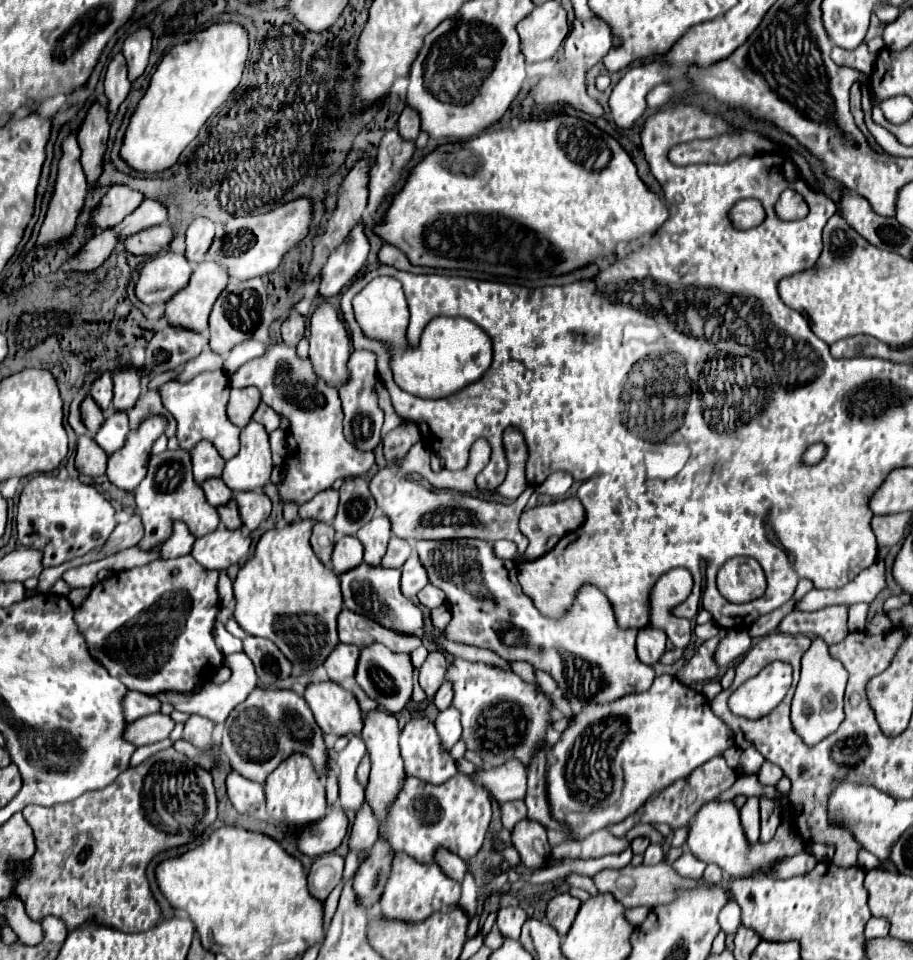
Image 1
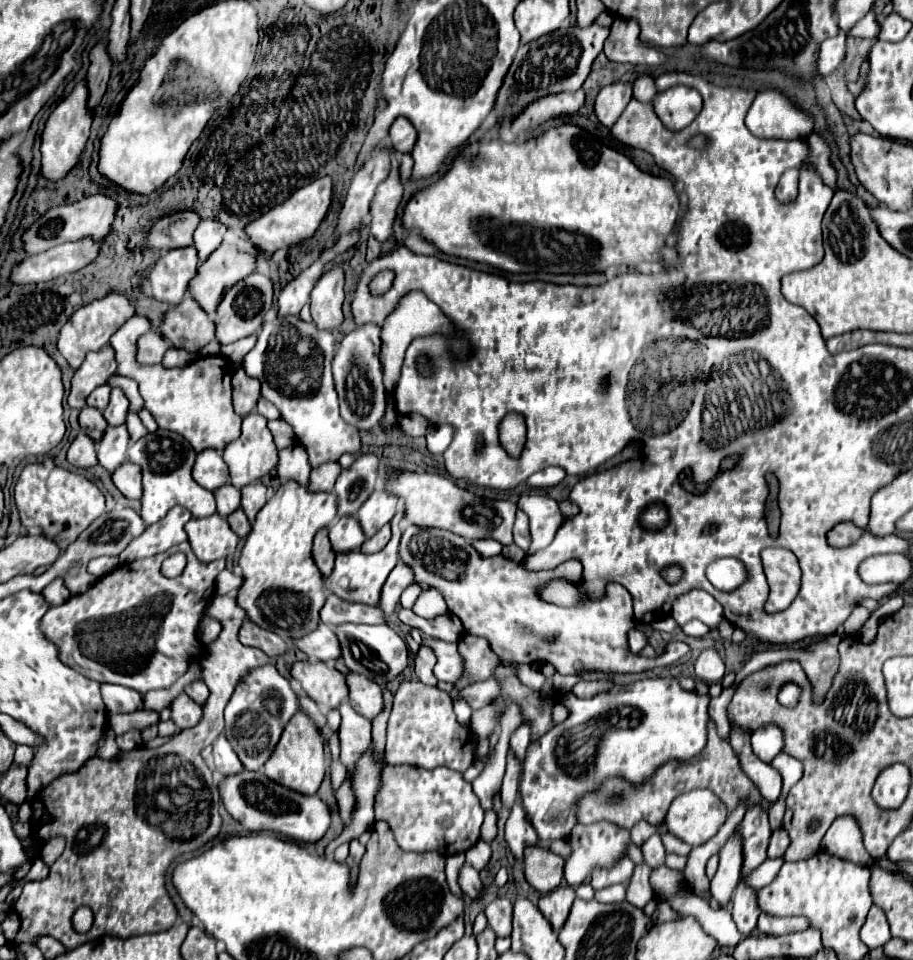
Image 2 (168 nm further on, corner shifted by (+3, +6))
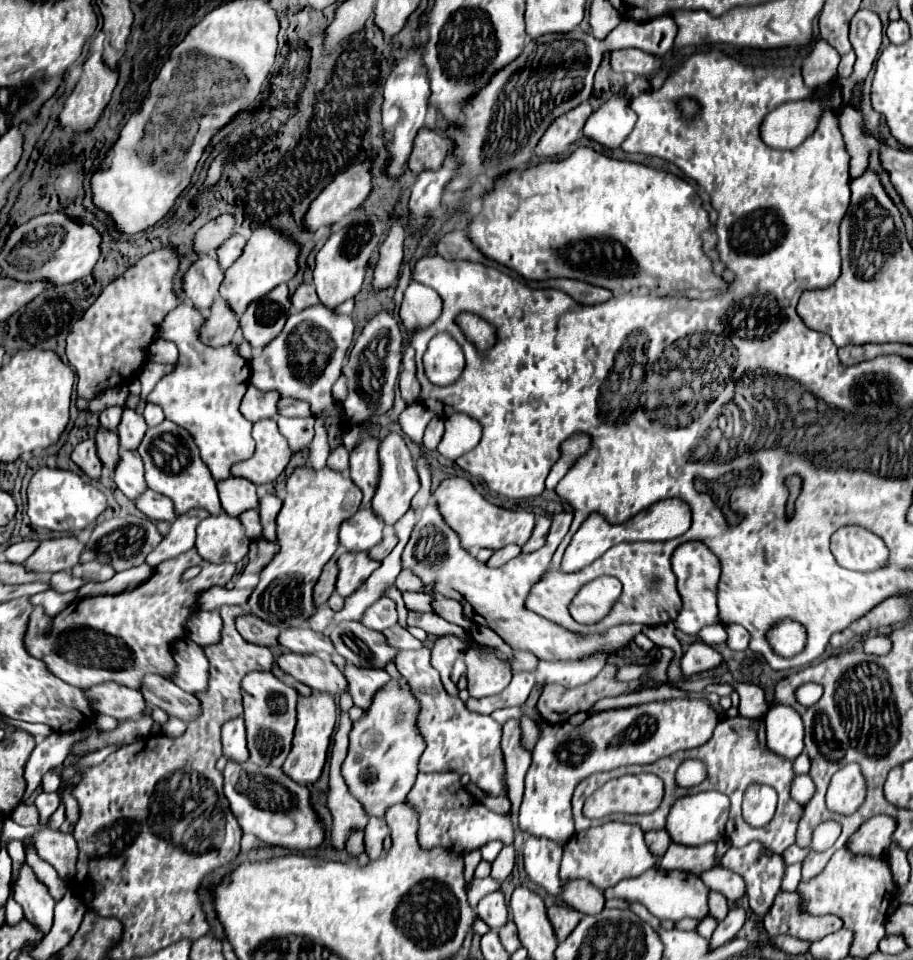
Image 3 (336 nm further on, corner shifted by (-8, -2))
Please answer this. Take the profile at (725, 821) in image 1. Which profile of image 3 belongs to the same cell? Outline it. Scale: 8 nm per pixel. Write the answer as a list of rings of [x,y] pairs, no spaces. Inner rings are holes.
[[[704,791],[678,799],[668,815],[668,835],[674,843],[682,845],[704,845],[718,843],[724,839],[724,827],[730,813],[730,799],[720,791]]]

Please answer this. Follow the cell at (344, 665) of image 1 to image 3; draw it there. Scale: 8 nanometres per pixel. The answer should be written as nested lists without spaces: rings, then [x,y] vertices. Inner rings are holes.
[[[286,629],[280,637],[280,645],[300,655],[334,655],[334,643],[330,637],[312,629]]]

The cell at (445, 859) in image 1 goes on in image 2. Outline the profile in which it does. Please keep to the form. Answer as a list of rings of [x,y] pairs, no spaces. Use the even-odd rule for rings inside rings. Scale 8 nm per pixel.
[[[465,865],[459,873],[459,885],[463,889],[465,895],[469,895],[471,899],[479,899],[481,893],[483,893],[483,881],[479,877],[479,873],[471,867],[471,865]]]

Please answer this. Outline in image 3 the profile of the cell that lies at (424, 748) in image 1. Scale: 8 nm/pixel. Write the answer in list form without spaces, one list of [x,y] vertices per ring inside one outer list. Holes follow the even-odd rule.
[[[422,647],[420,651],[402,651],[396,657],[396,669],[404,675],[410,685],[412,695],[420,703],[418,713],[418,733],[426,741],[426,749],[418,761],[420,773],[434,771],[456,771],[470,775],[472,783],[476,783],[488,795],[506,795],[504,785],[504,757],[500,749],[502,727],[486,715],[476,715],[466,709],[460,697],[452,697],[442,687],[440,675],[430,665],[430,649]],[[434,767],[454,767],[454,769],[434,769]]]

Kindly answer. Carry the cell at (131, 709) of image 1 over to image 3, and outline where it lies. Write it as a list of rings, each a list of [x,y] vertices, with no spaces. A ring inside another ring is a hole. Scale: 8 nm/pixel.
[[[116,683],[90,687],[88,697],[92,699],[92,707],[96,707],[96,713],[110,715],[116,721],[134,719],[146,709],[146,699],[140,695],[140,691],[132,691]]]

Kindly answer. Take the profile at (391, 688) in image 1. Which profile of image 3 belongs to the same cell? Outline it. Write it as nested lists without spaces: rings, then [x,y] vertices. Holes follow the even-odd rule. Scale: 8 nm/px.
[[[356,621],[338,623],[332,629],[330,639],[338,655],[362,669],[386,669],[400,653],[400,649],[386,643],[386,637],[380,631],[372,631]]]

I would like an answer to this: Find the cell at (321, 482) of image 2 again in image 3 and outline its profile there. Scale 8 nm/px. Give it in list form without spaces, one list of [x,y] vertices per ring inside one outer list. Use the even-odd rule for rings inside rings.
[[[340,447],[340,451],[332,451],[328,457],[328,467],[332,471],[348,471],[350,463],[348,463],[348,451],[344,447]]]

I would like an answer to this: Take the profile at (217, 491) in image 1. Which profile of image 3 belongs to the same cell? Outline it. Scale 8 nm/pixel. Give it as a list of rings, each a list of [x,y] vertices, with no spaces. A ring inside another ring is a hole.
[[[248,509],[248,511],[244,511],[242,515],[238,515],[238,519],[240,519],[240,523],[242,523],[242,527],[244,527],[244,531],[246,531],[246,535],[250,537],[250,539],[256,539],[256,537],[260,537],[260,519],[258,519],[258,509]]]

